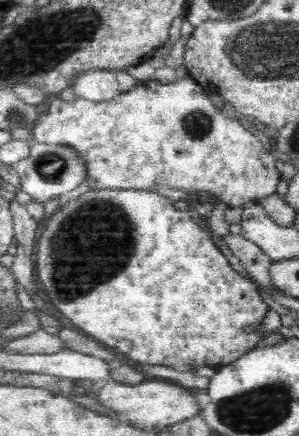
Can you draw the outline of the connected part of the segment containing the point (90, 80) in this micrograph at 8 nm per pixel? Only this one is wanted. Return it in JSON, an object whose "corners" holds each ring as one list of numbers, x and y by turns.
{"corners":[[108,69,79,73,69,86,72,87,75,97,96,102,113,99,122,92,115,71]]}

